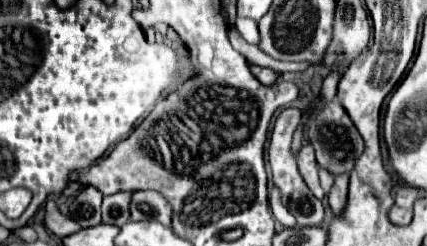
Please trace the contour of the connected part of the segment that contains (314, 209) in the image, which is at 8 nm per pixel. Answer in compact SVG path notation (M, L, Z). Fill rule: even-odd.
M285 108L275 120L275 128L273 128L273 134L271 134L271 140L269 140L271 178L273 178L273 184L277 186L277 190L281 192L283 206L295 216L297 224L299 226L319 226L323 222L323 216L325 216L323 204L321 204L321 200L317 200L311 194L311 190L303 182L303 178L297 170L297 164L295 164L295 158L291 154L291 138L293 138L293 132L295 132L299 120L301 120L301 110L299 108Z

